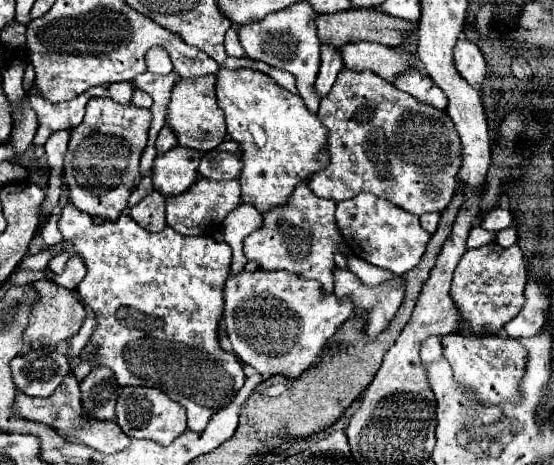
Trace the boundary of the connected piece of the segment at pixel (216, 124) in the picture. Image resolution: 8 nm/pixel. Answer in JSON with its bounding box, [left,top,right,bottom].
[166,75,226,153]

